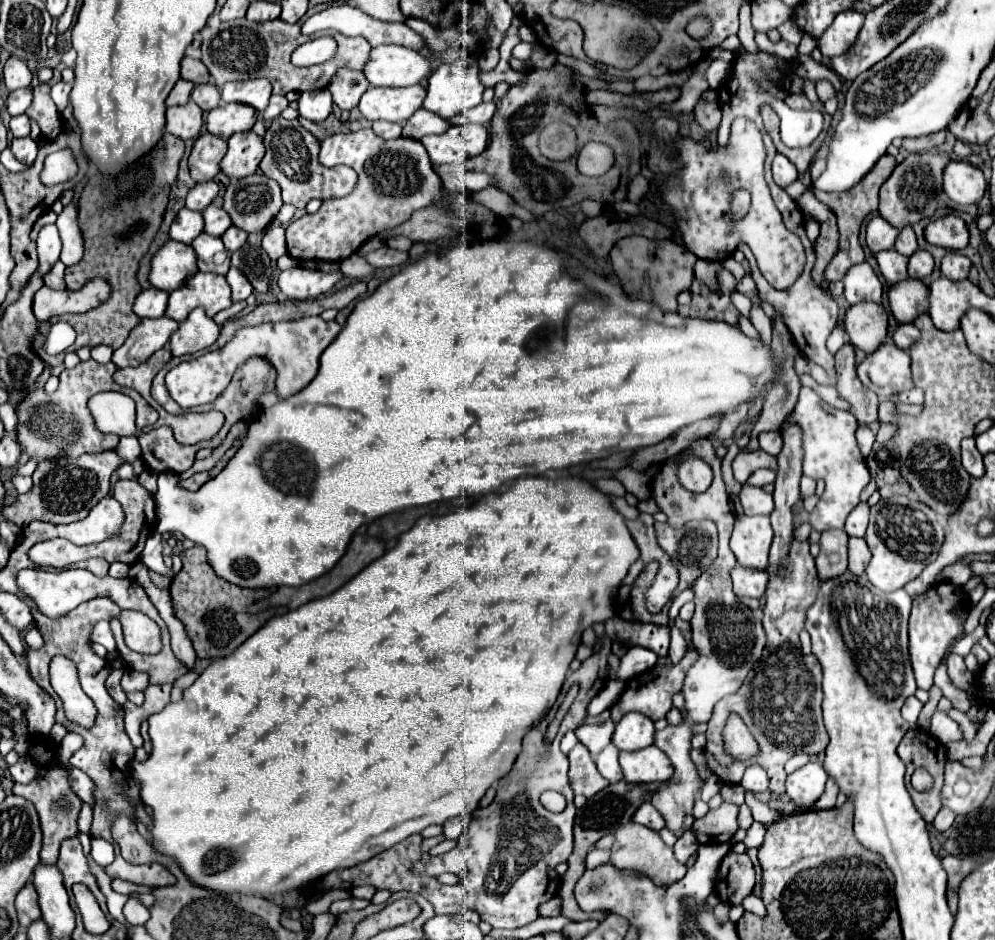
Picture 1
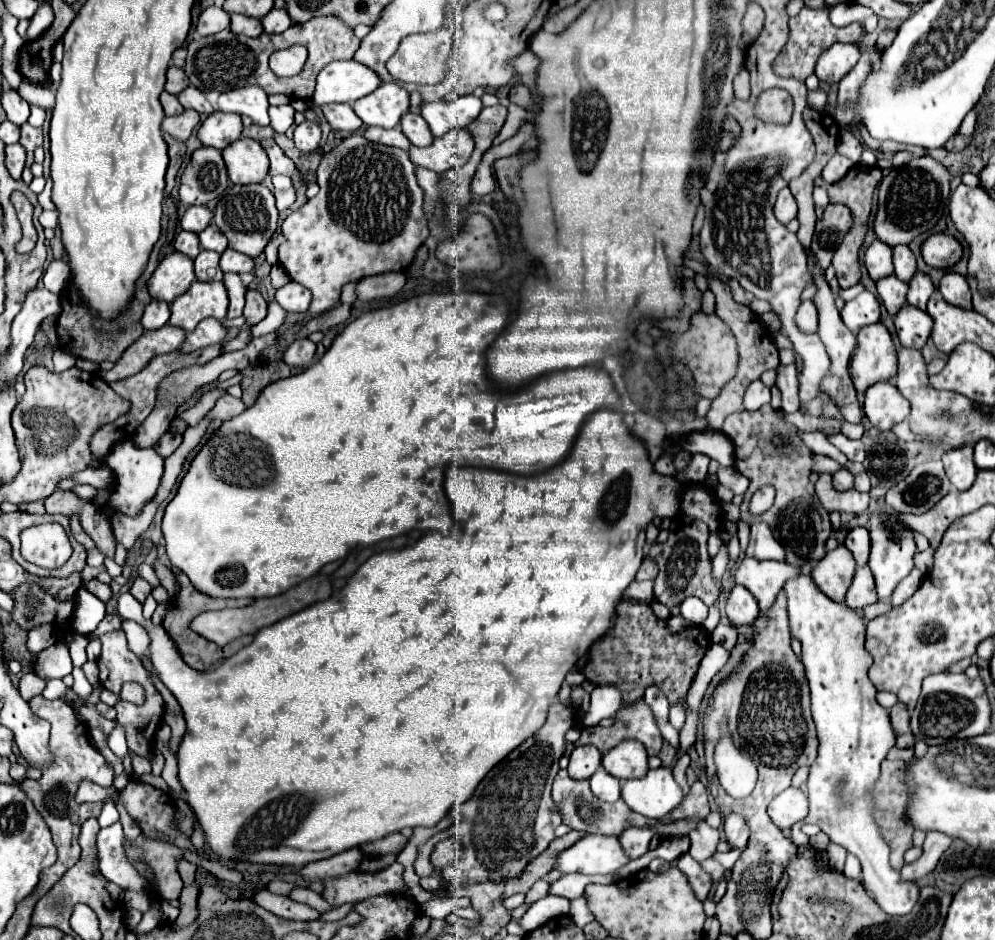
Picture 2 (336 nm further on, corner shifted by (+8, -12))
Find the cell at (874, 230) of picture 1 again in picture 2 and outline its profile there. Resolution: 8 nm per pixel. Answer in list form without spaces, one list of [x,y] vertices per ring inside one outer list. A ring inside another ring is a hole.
[[[875,240],[867,252],[865,252],[865,266],[869,276],[877,282],[881,278],[887,278],[893,274],[893,262],[891,262],[891,246],[883,244],[881,240]]]

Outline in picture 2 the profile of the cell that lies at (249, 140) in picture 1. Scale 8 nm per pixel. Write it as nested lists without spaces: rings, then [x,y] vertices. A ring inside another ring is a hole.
[[[239,138],[223,150],[223,160],[231,182],[253,184],[261,182],[269,172],[267,154],[257,140]]]

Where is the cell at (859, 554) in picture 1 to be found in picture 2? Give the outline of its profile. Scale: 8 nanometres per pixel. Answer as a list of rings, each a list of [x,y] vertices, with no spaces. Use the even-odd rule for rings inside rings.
[[[869,566],[857,568],[855,580],[853,580],[851,588],[847,590],[845,604],[847,604],[851,610],[861,612],[865,606],[875,604],[877,600],[879,600],[879,598],[877,598],[877,592],[875,592],[875,582],[873,582],[873,574],[871,574]]]

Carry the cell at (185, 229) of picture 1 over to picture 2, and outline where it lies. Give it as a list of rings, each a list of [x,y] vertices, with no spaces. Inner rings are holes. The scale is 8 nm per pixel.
[[[181,230],[181,232],[177,234],[173,246],[175,246],[177,252],[187,254],[191,260],[199,254],[199,238],[197,238],[195,232],[185,232],[185,230]]]

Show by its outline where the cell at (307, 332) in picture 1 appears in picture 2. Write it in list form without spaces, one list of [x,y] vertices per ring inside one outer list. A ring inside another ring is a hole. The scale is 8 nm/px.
[[[297,338],[285,350],[283,360],[289,366],[307,366],[315,356],[315,344],[309,338]]]

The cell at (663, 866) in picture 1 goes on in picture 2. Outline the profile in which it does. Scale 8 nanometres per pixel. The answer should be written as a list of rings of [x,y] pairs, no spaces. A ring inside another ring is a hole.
[[[589,834],[557,856],[557,870],[563,874],[611,874],[627,862],[629,858],[615,836]]]

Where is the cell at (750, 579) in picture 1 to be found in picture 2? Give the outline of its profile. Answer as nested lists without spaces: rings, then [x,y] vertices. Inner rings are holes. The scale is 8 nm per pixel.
[[[739,584],[729,594],[727,616],[729,616],[733,626],[753,624],[753,620],[759,616],[759,608],[757,608],[755,598],[743,586],[739,586]]]

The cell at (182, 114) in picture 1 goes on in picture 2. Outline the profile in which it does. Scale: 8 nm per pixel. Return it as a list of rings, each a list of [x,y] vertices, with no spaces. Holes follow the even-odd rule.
[[[183,110],[183,112],[177,114],[177,116],[165,118],[165,120],[163,120],[163,130],[165,130],[167,134],[175,136],[177,140],[185,142],[185,140],[191,136],[191,132],[193,132],[193,128],[195,128],[197,124],[199,124],[199,114],[197,114],[195,110]]]

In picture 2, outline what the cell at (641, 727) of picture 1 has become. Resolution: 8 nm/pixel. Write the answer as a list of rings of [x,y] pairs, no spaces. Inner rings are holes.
[[[631,740],[621,742],[619,746],[615,746],[615,750],[603,754],[601,766],[619,780],[643,778],[649,772],[647,752],[643,750],[643,744]]]

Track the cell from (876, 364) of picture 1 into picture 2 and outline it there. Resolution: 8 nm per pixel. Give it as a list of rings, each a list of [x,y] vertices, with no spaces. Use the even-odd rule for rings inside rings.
[[[879,382],[867,390],[863,410],[873,426],[879,430],[891,430],[909,416],[911,408],[895,384]]]

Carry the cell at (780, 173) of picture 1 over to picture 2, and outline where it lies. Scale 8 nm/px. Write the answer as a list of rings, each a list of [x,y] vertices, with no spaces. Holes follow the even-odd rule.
[[[783,188],[777,196],[777,202],[775,202],[775,216],[781,224],[789,224],[795,216],[797,216],[797,202],[795,198],[791,196],[789,188]]]

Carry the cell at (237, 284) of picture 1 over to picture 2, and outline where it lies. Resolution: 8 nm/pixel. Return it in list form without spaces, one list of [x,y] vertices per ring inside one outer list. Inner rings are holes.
[[[225,274],[223,276],[223,284],[225,284],[227,292],[229,292],[229,312],[227,312],[227,318],[237,318],[237,316],[243,314],[247,288],[243,286],[239,274]]]

